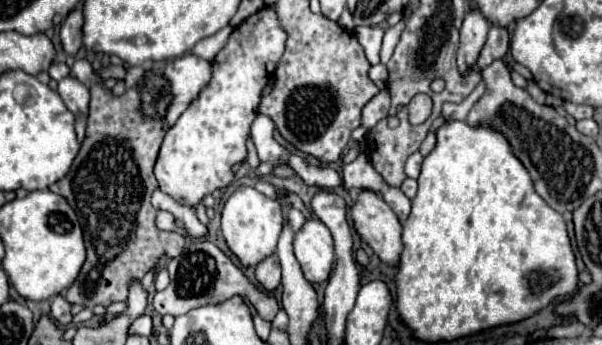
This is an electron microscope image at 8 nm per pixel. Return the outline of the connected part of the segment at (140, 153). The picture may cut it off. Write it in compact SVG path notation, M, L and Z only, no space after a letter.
M95 82L89 108L87 134L75 164L63 180L49 188L75 208L83 228L87 260L73 286L65 292L65 300L85 308L125 302L133 282L151 272L163 256L179 256L185 246L185 238L179 232L155 228L157 212L149 202L151 192L157 188L153 164L165 136L163 122L145 118L139 112L139 92L135 88L123 96L113 96Z

